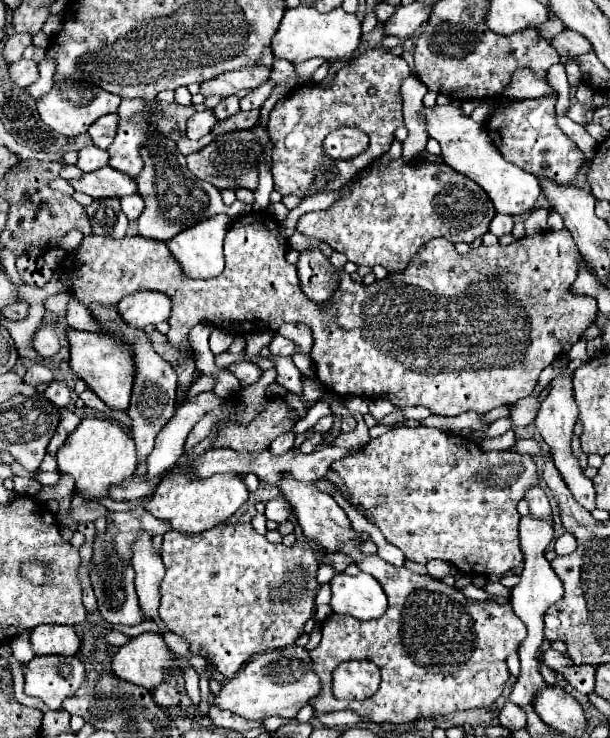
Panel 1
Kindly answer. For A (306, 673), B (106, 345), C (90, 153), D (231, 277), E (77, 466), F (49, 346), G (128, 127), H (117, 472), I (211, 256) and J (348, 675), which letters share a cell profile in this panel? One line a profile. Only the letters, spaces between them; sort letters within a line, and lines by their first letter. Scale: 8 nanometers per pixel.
A
B
C
D
E H
F
G
I
J

